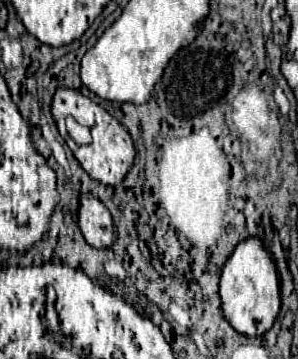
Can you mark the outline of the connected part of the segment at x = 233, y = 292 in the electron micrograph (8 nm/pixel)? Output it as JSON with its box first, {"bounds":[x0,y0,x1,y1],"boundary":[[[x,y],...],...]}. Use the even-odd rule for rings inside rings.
{"bounds":[220,236,280,336],"boundary":[[[252,236],[242,240],[228,262],[224,264],[220,276],[220,298],[222,312],[236,332],[246,336],[262,336],[272,328],[280,312],[280,278],[272,254],[264,248],[262,240]]]}

